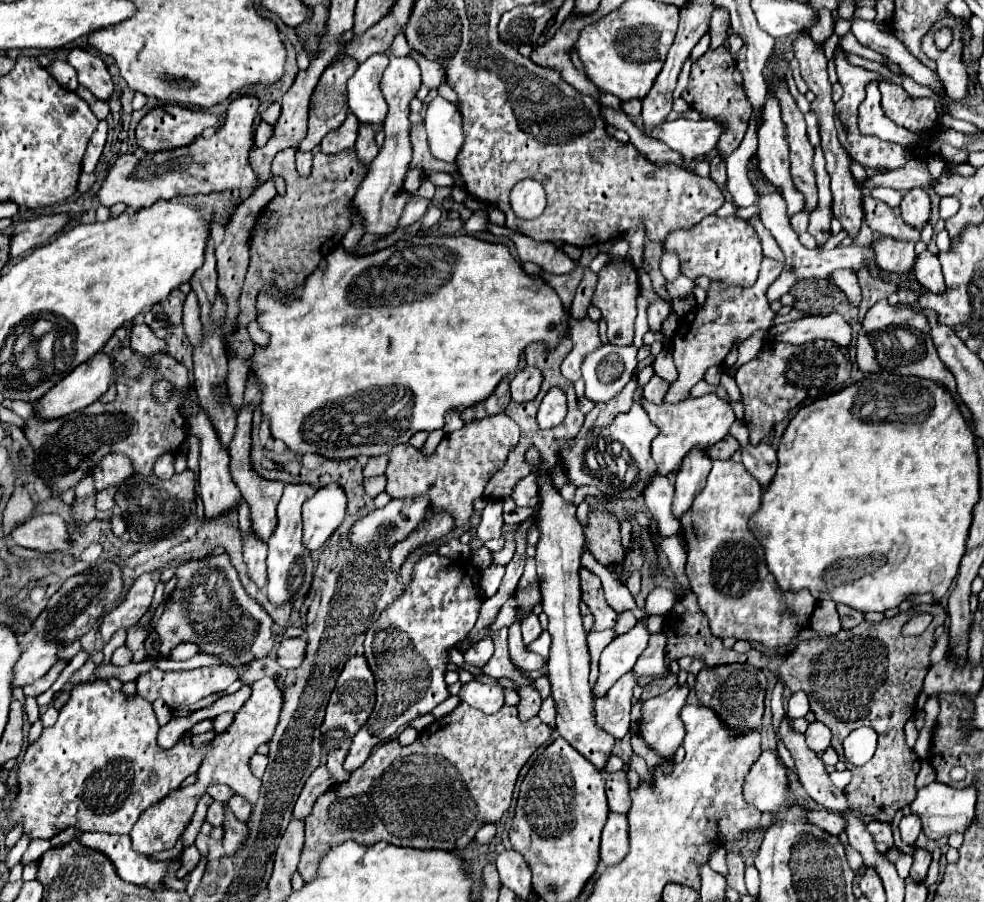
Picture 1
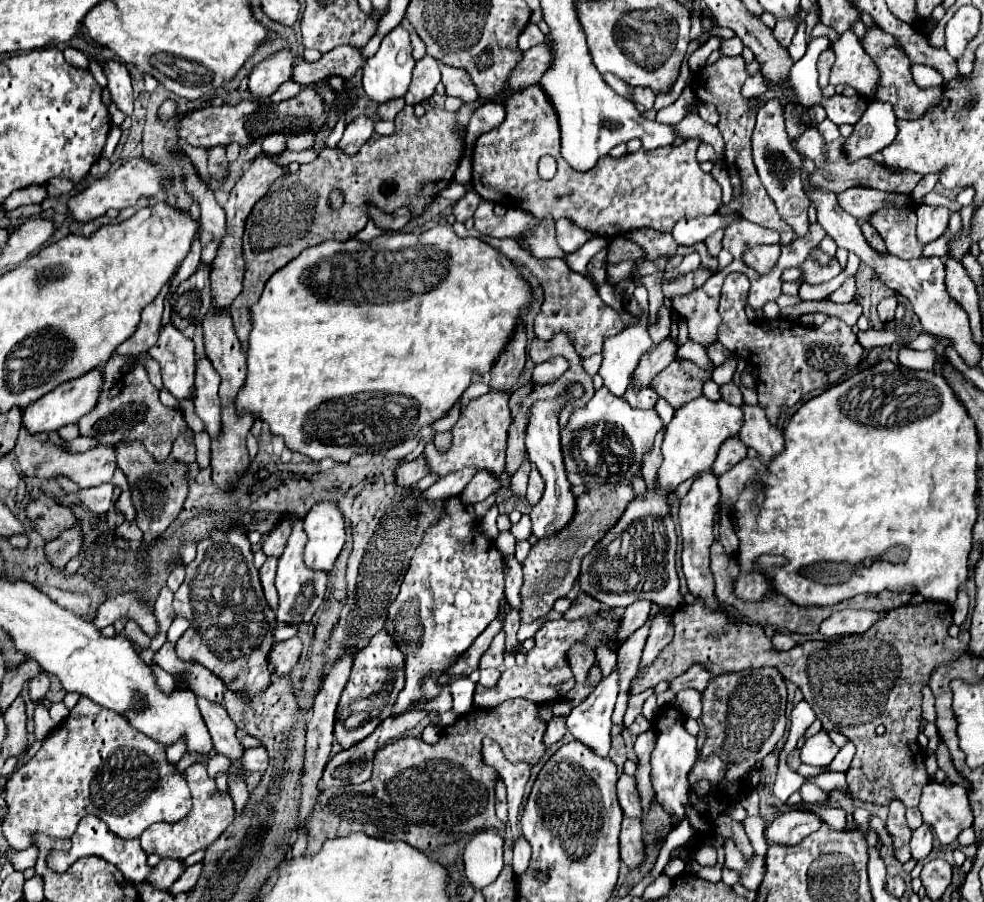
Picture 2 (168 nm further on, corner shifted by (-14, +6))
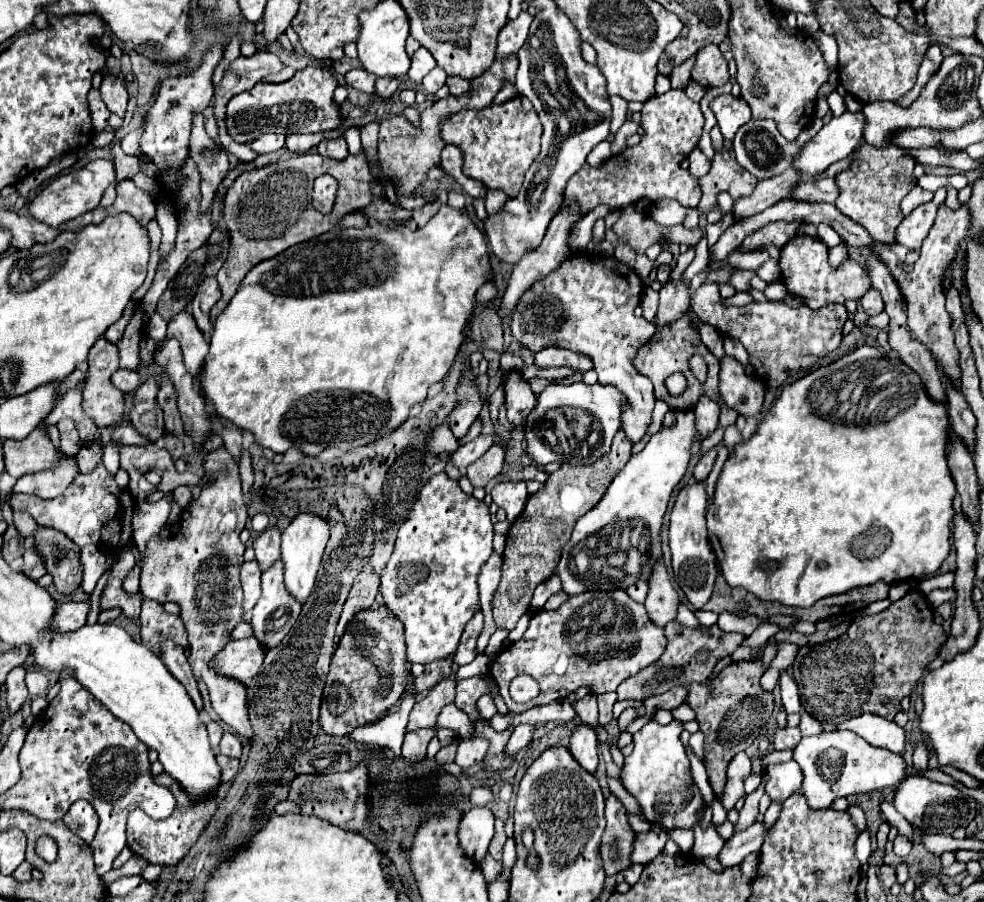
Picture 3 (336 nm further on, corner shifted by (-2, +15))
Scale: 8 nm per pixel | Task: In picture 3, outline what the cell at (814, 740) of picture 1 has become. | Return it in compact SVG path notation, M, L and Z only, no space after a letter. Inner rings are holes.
M850 730L822 732L818 736L802 738L794 748L794 760L802 768L802 794L812 810L828 810L840 796L894 788L904 778L906 770L900 754L894 754L886 748L874 748Z

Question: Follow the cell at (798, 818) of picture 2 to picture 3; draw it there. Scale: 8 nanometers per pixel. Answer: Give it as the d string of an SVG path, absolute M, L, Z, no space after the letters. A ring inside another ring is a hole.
M756 822L752 824L750 828L746 830L740 830L732 836L732 840L728 840L722 848L722 852L718 854L718 862L724 866L724 868L732 868L732 866L740 866L742 860L750 854L750 852L756 852L762 842L766 838L766 830L762 826L762 822Z

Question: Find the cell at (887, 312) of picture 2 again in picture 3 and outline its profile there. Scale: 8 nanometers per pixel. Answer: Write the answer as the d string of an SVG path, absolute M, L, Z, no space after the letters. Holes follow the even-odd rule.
M870 288L862 298L860 298L860 304L862 304L862 310L868 314L868 316L876 316L882 312L882 296L876 288Z

